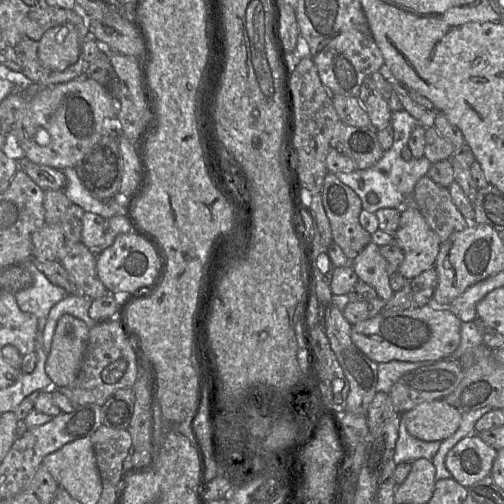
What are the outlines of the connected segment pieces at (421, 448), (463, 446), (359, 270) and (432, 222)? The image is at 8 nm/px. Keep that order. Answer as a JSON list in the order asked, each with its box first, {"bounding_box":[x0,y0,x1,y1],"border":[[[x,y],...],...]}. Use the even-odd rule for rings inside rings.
[{"bounding_box":[394,412,441,462],"border":[[[406,412],[400,414],[401,421],[398,432],[398,439],[394,449],[394,462],[413,462],[419,458],[432,460],[437,453],[441,442],[427,442],[417,439],[409,434],[406,428]]]},{"bounding_box":[445,433,497,488],"border":[[[473,433],[462,438],[448,451],[445,466],[460,485],[469,488],[491,475],[497,452],[477,433]]]},{"bounding_box":[351,242,394,301],"border":[[[370,242],[351,260],[351,266],[359,280],[371,285],[378,297],[385,301],[392,298],[394,291],[390,286],[390,276],[387,272],[387,261],[380,253],[380,248]]]},{"bounding_box":[413,175,470,243],"border":[[[427,175],[420,178],[416,183],[413,197],[417,208],[422,213],[429,227],[438,235],[441,243],[447,240],[454,232],[462,231],[468,227],[470,222],[464,218],[452,201],[448,187],[436,184]]]}]

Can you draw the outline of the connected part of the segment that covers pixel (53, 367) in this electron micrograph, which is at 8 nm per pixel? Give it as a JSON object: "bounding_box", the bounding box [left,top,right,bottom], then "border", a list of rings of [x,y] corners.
{"bounding_box":[45,314,89,387],"border":[[[64,314],[56,324],[45,372],[55,387],[68,387],[80,371],[89,328],[85,322]]]}

